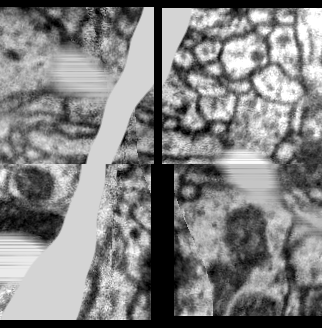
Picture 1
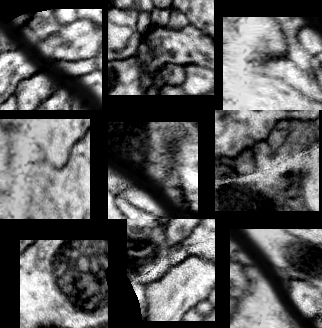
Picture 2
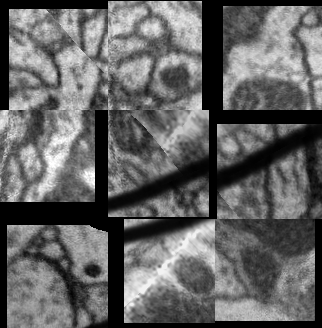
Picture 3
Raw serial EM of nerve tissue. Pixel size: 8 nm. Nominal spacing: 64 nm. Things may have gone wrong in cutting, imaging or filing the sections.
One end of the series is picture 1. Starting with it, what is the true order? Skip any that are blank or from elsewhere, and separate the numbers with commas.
1, 3, 2

